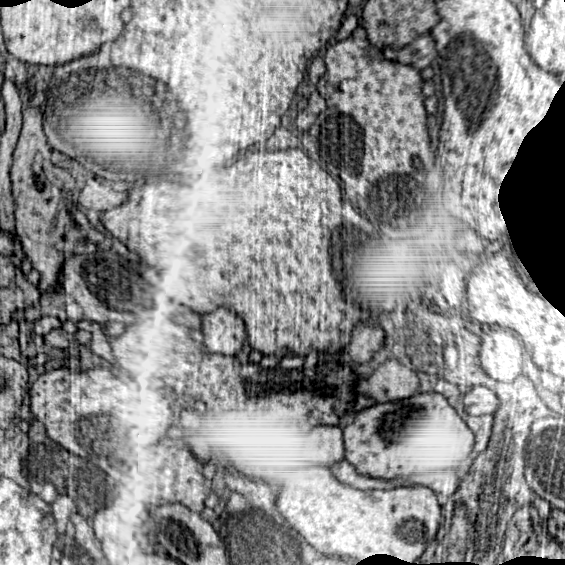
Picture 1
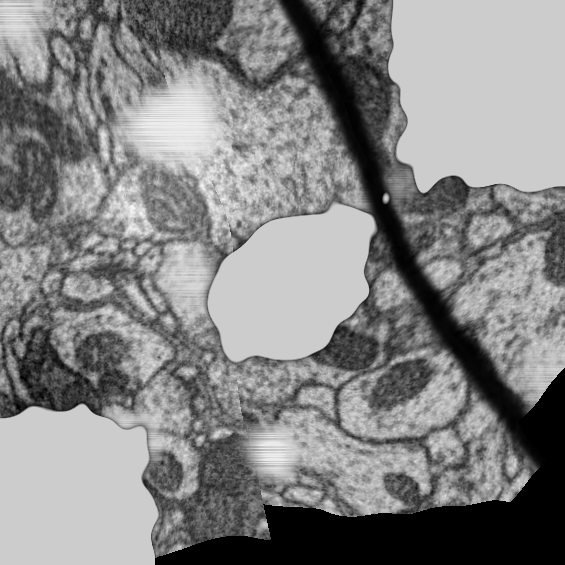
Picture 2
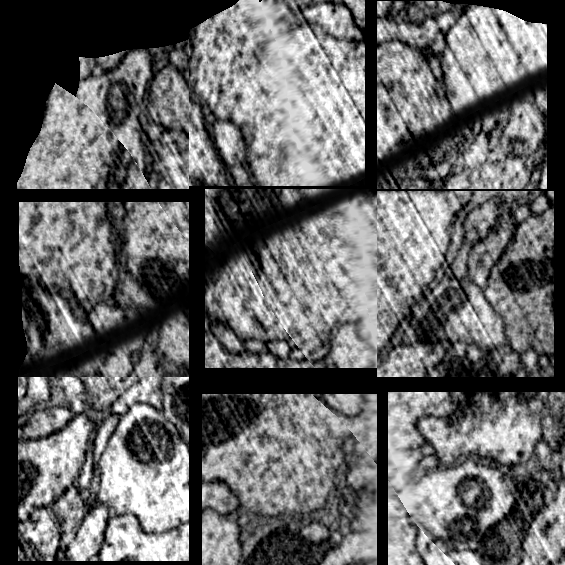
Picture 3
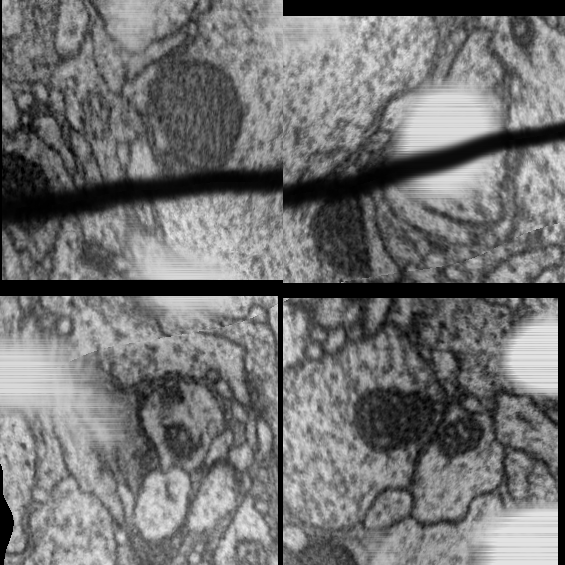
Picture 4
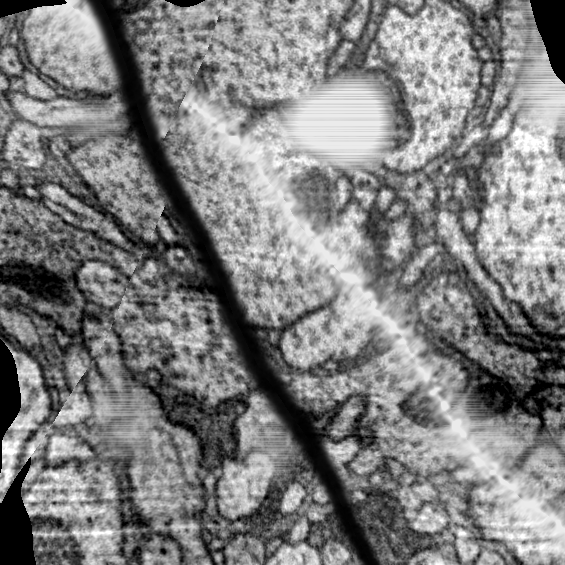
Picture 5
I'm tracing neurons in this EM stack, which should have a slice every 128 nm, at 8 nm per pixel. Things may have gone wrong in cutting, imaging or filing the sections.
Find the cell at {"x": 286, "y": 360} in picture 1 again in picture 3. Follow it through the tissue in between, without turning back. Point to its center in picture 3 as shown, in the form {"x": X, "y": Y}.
{"x": 224, "y": 335}

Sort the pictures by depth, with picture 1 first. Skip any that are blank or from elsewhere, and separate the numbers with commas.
1, 2, 3, 4, 5

